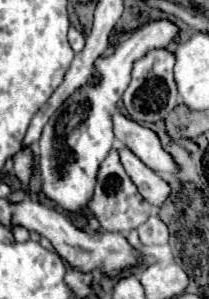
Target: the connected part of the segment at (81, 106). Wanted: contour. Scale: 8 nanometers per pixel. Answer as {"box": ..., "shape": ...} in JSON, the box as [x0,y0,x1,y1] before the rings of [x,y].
{"box":[38,16,180,216],"shape":[[[148,16],[141,17],[142,25],[137,29],[129,32],[121,30],[119,33],[114,29],[114,36],[119,34],[119,45],[114,50],[117,59],[102,60],[104,56],[96,60],[94,68],[99,73],[100,82],[98,84],[84,84],[82,88],[78,88],[54,114],[52,118],[46,122],[42,136],[38,140],[38,172],[40,172],[40,180],[42,180],[42,196],[56,202],[62,210],[72,212],[76,216],[82,216],[84,210],[88,208],[88,202],[92,200],[92,192],[96,186],[96,172],[100,168],[100,164],[104,162],[104,158],[108,156],[108,152],[112,150],[112,142],[114,142],[114,134],[112,134],[112,112],[116,110],[116,102],[120,100],[120,96],[124,93],[128,84],[130,84],[132,64],[136,60],[140,60],[140,56],[144,56],[150,50],[156,48],[164,48],[168,42],[172,42],[180,28],[168,20],[168,18],[160,18],[160,20],[151,20]]]}

